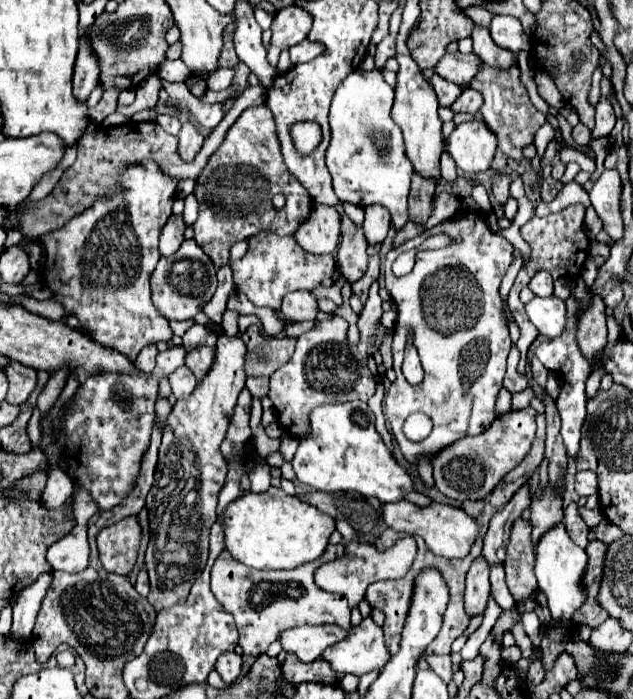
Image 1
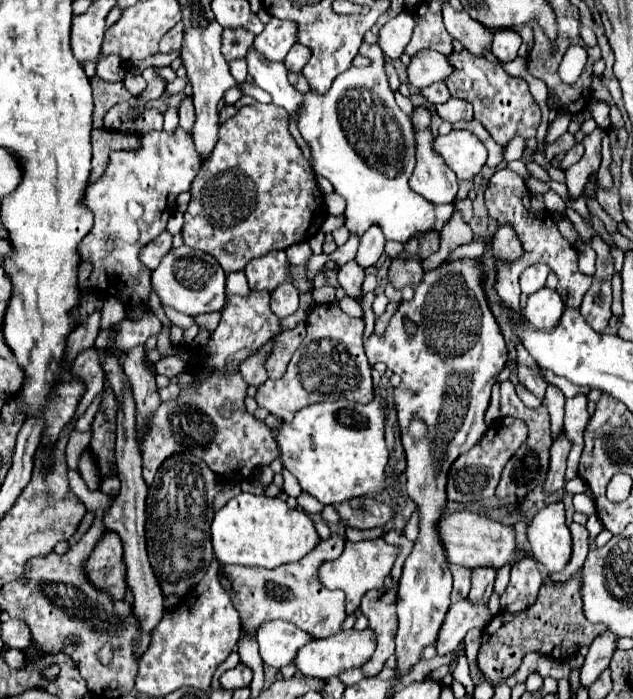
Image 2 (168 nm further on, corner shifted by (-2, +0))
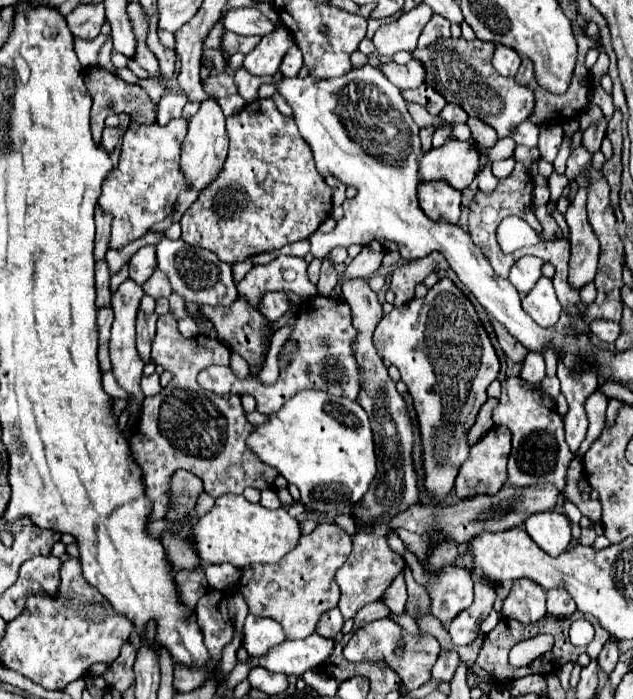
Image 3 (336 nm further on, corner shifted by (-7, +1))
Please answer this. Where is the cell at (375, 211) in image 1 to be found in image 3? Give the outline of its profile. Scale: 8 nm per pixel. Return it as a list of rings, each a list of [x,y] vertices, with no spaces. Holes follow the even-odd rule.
[[[373,240],[369,244],[363,246],[363,250],[359,252],[359,256],[355,256],[351,260],[351,264],[345,268],[345,274],[343,274],[343,280],[345,278],[371,278],[381,262],[383,262],[383,256],[385,256],[385,248],[379,240]]]

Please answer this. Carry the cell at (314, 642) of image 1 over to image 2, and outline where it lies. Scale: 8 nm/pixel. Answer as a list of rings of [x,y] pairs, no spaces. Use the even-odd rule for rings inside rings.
[[[264,621],[256,629],[256,639],[262,661],[274,669],[290,665],[298,649],[312,641],[308,633],[300,631],[288,621]]]

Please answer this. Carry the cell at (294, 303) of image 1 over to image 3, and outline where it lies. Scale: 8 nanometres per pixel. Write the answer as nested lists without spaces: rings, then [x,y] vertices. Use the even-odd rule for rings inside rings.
[[[267,292],[261,300],[259,312],[265,314],[267,320],[275,322],[289,310],[289,298],[285,292]]]

